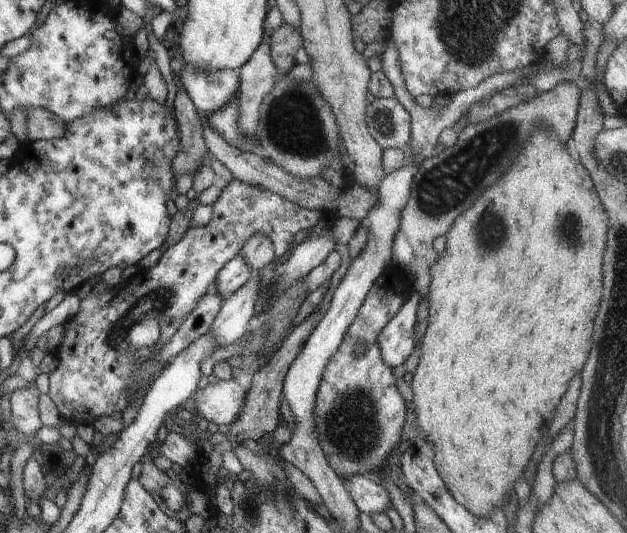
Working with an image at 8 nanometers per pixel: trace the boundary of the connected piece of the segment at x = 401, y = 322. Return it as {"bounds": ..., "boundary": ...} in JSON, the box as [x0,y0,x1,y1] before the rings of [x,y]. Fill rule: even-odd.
{"bounds":[377,289,420,368],"boundary":[[[413,289],[402,308],[398,310],[398,314],[378,334],[377,341],[382,360],[390,368],[404,364],[414,351],[414,326],[420,300],[420,293]]]}

